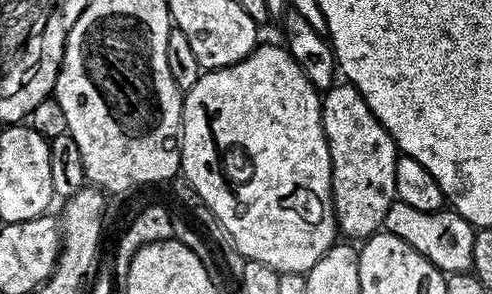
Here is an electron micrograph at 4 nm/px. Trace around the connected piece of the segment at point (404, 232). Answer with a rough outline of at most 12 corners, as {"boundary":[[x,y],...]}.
{"boundary":[[397,200],[383,229],[445,275],[472,269],[476,230]]}

